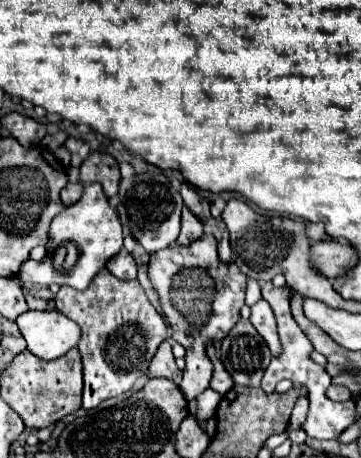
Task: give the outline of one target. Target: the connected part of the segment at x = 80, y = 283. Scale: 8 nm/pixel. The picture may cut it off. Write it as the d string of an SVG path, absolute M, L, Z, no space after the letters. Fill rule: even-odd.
M93 183L93 185L87 185L85 191L83 191L83 197L65 207L57 217L55 221L51 223L51 229L49 229L49 243L47 243L47 255L41 262L34 260L27 260L21 265L21 271L19 271L19 279L23 283L37 283L37 285L51 285L51 283L57 283L57 285L71 285L75 289L85 289L89 285L89 281L99 273L99 269L105 267L105 263L119 253L119 249L123 247L123 233L121 233L121 223L119 223L119 217L117 217L117 211L109 205L101 185ZM67 241L73 241L79 249L79 259L75 263L75 267L71 267L69 271L57 271L53 267L53 253L57 247L61 247L63 243Z

